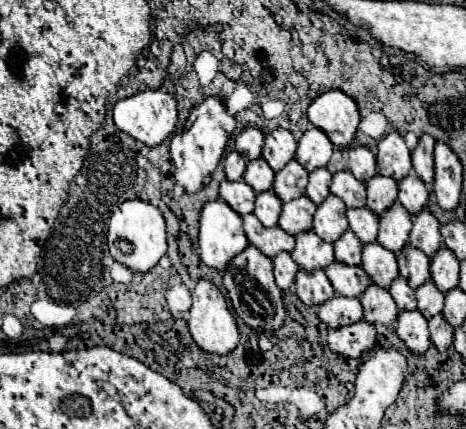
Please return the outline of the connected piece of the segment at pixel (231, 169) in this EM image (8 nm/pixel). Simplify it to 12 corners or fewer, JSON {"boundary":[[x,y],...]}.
{"boundary":[[229,151],[225,157],[225,173],[231,181],[243,177],[245,157]]}

